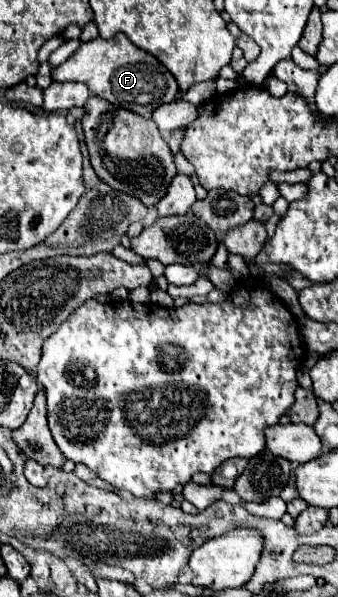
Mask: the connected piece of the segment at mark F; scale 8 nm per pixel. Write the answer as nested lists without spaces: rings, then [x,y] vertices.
[[[124,33],[108,41],[96,37],[88,43],[82,43],[72,57],[68,57],[62,65],[52,67],[52,81],[86,83],[90,95],[104,97],[114,105],[124,105],[124,109],[134,111],[138,115],[152,115],[158,105],[174,101],[178,93],[178,83],[170,75],[170,71],[160,65],[160,61],[150,53],[136,49]]]

